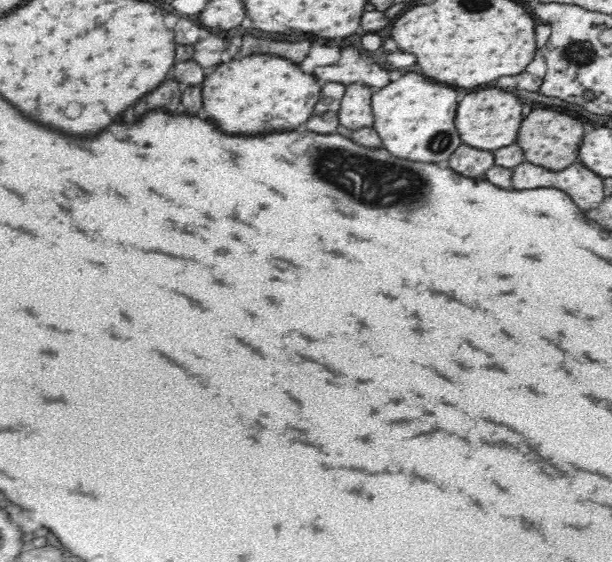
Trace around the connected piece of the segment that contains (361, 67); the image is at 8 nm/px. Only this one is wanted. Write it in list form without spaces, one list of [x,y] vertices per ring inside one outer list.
[[[342,47],[340,59],[334,65],[316,67],[314,75],[324,81],[338,83],[364,83],[370,87],[386,87],[390,83],[390,73],[382,69],[378,63],[370,63],[364,55],[354,47]]]

